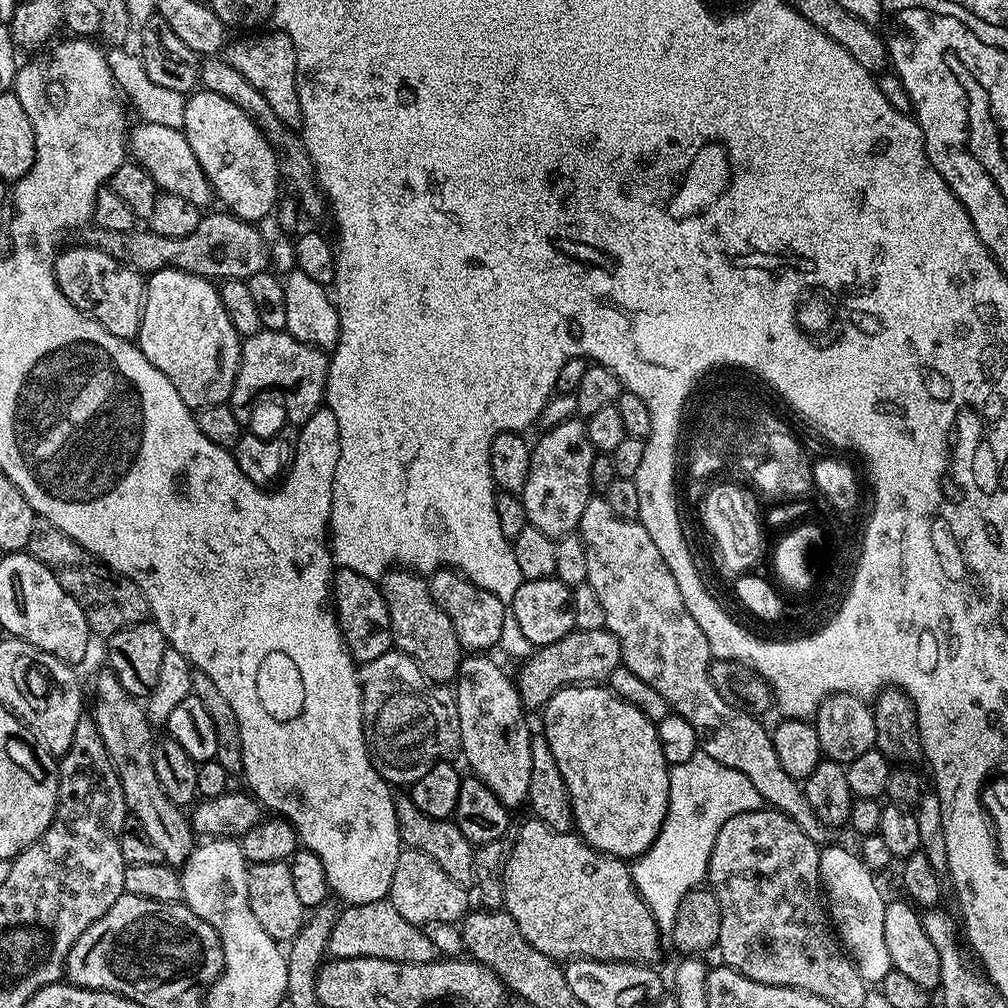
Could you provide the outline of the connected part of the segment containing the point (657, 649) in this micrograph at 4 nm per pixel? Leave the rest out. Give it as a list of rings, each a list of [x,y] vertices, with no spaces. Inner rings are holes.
[[[593,498],[586,502],[586,510],[582,510],[578,534],[586,546],[586,574],[588,584],[594,586],[594,594],[602,602],[606,614],[604,627],[618,638],[620,643],[620,663],[625,668],[634,670],[642,682],[654,686],[662,698],[666,698],[669,709],[675,715],[686,718],[690,726],[694,726],[694,734],[700,743],[699,751],[703,755],[714,758],[727,768],[738,770],[750,778],[750,782],[760,795],[765,805],[771,806],[778,812],[784,812],[798,826],[802,826],[804,833],[818,846],[829,843],[829,825],[823,824],[810,810],[810,802],[806,802],[804,789],[778,762],[778,754],[774,754],[774,746],[769,729],[760,725],[757,717],[734,710],[727,702],[718,698],[718,690],[710,682],[708,666],[714,657],[710,646],[706,642],[706,634],[702,634],[698,622],[690,618],[690,610],[686,610],[686,602],[682,602],[682,594],[678,594],[678,582],[674,582],[674,574],[670,574],[670,566],[662,562],[662,554],[658,554],[658,546],[650,539],[650,534],[641,526],[639,519],[627,520],[618,518],[614,510],[610,510],[608,503],[602,498]]]

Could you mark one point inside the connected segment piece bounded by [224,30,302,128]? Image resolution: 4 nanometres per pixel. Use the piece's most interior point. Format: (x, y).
(268, 62)

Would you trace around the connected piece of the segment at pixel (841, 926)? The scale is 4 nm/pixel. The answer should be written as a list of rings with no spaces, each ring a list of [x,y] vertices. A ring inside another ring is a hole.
[[[832,847],[820,848],[820,882],[823,895],[826,897],[826,911],[843,947],[850,953],[865,985],[876,986],[879,985],[882,978],[886,978],[888,972],[893,971],[890,950],[886,950],[886,930],[882,927],[886,922],[886,914],[884,913],[886,896],[880,893],[880,888],[876,885],[877,877],[864,865],[863,860],[853,849],[851,852],[848,848]]]

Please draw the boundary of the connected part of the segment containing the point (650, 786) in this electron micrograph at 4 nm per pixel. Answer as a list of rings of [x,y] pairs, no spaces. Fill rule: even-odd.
[[[569,686],[558,690],[544,705],[542,715],[542,735],[548,739],[554,762],[558,762],[558,770],[562,770],[572,803],[575,831],[591,848],[608,856],[641,856],[658,838],[670,798],[670,765],[662,758],[656,725],[604,686]]]

